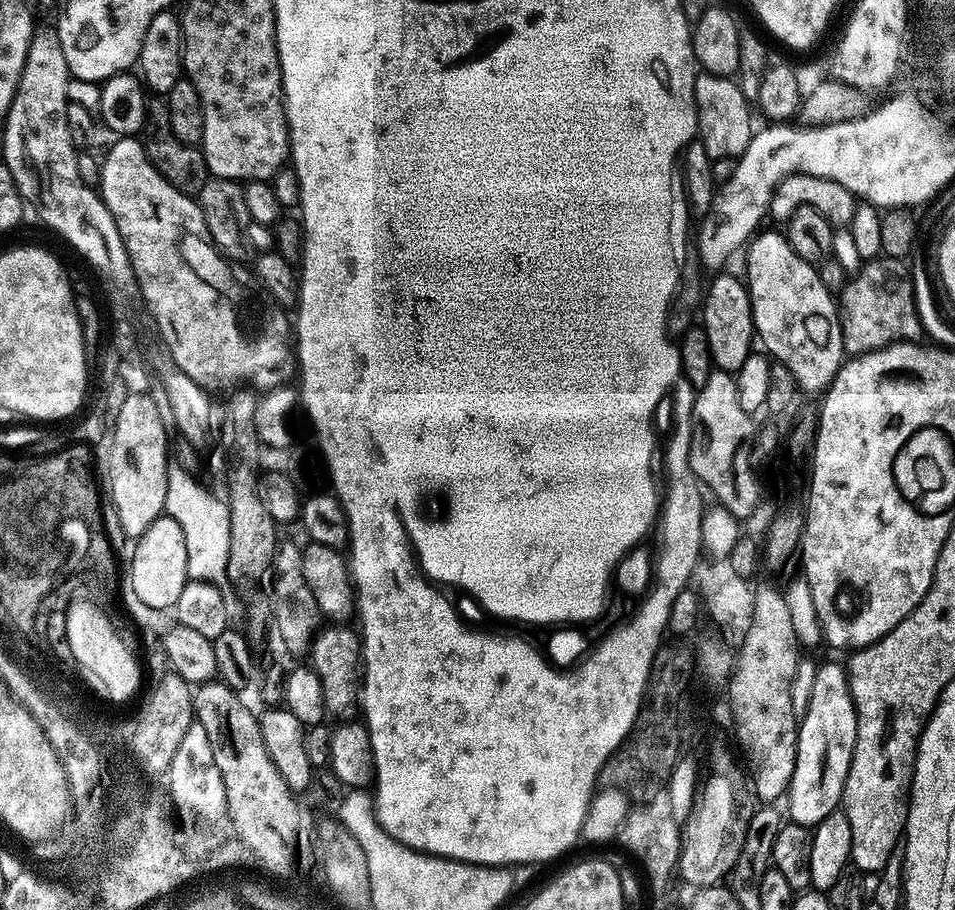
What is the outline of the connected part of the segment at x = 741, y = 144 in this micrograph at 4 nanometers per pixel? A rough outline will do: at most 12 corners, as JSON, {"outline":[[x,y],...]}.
{"outline":[[696,78],[698,143],[736,160],[754,135],[735,79]]}

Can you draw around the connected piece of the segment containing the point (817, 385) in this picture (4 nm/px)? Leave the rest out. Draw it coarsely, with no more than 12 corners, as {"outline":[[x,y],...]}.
{"outline":[[776,232],[747,245],[763,351],[823,393],[846,359],[819,271]]}

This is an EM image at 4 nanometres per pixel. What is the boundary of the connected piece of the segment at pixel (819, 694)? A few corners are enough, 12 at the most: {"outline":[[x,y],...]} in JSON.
{"outline":[[843,663],[816,669],[786,793],[791,823],[841,807],[856,745]]}

